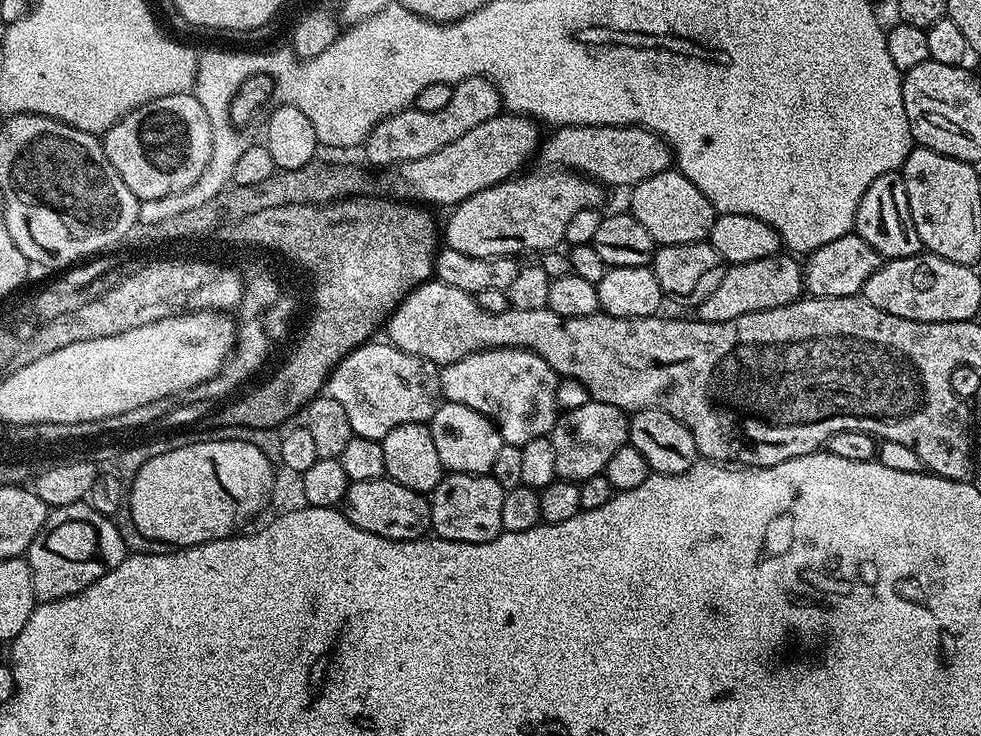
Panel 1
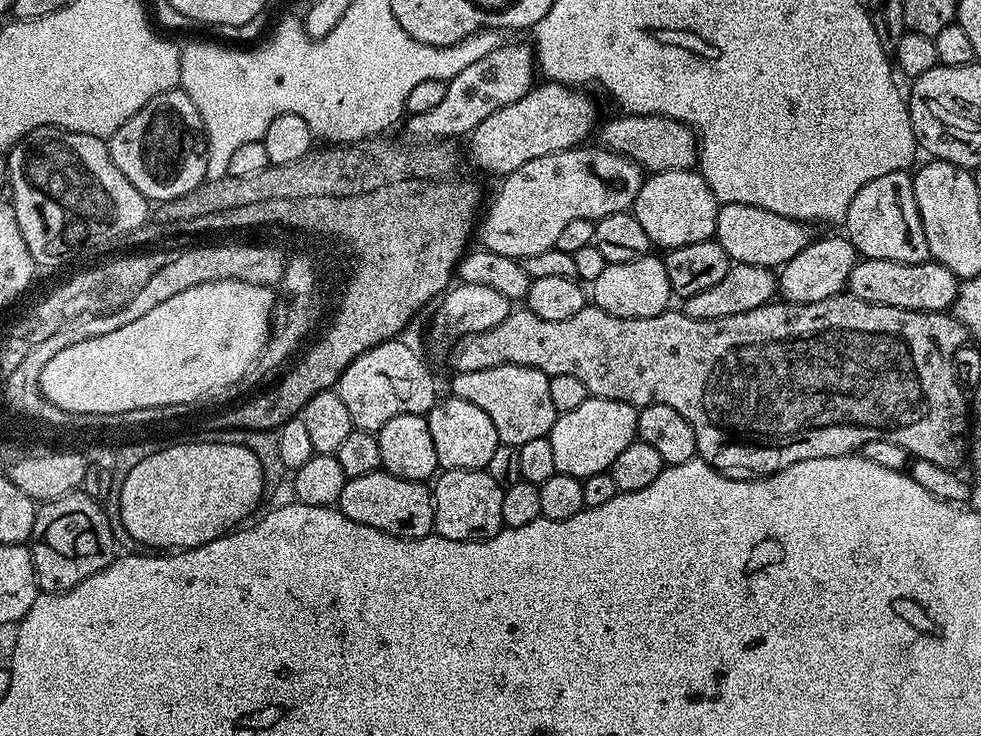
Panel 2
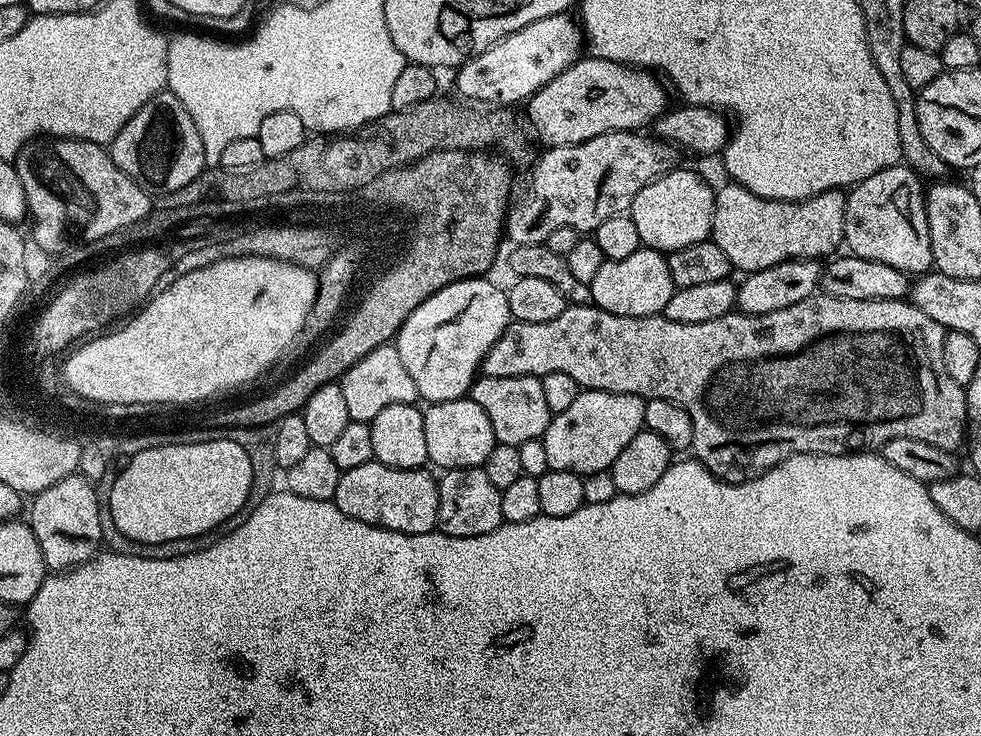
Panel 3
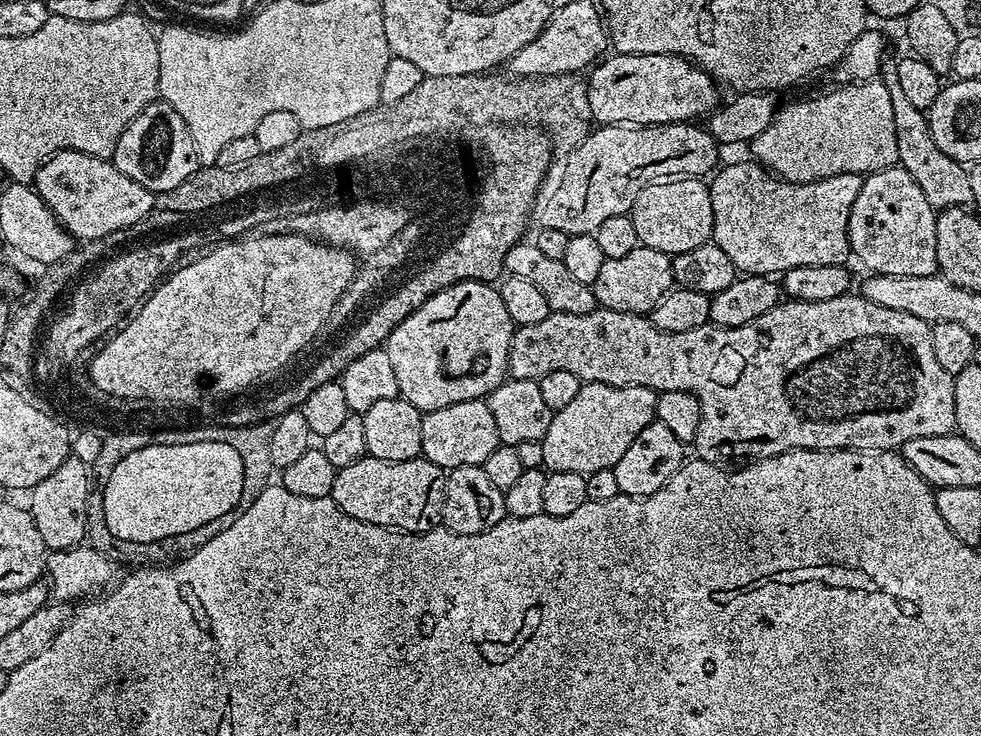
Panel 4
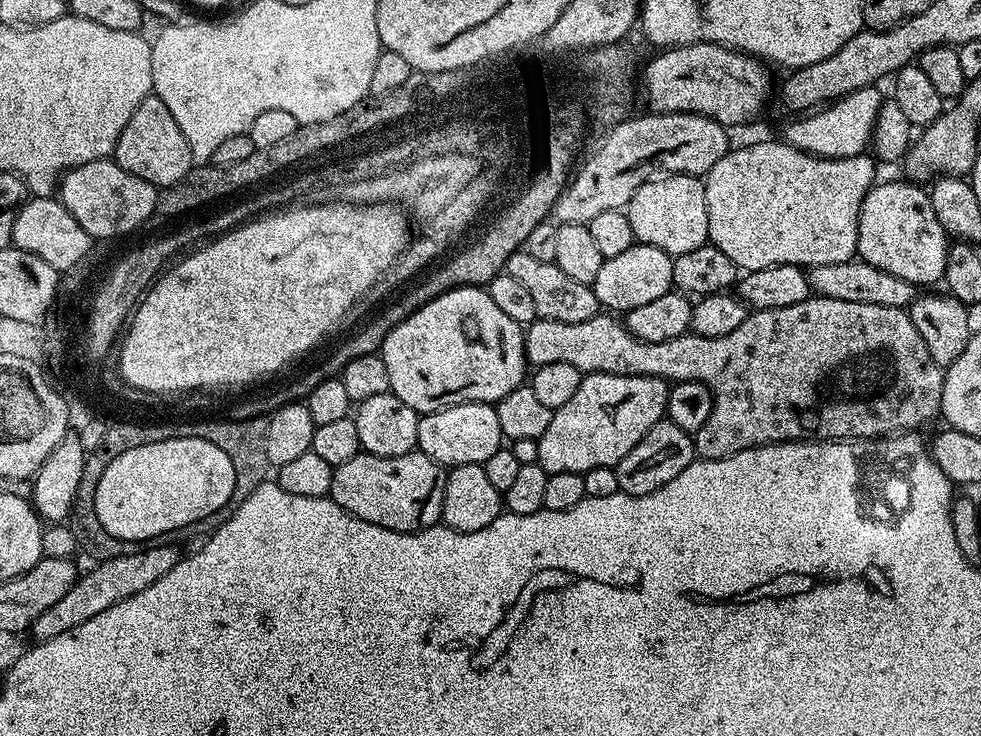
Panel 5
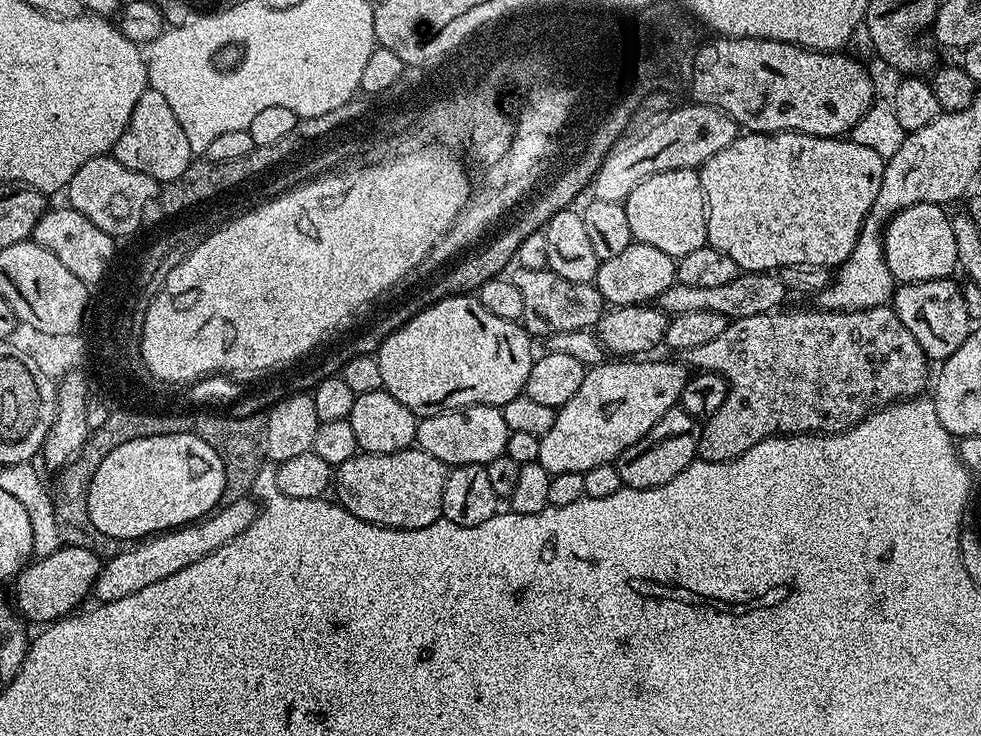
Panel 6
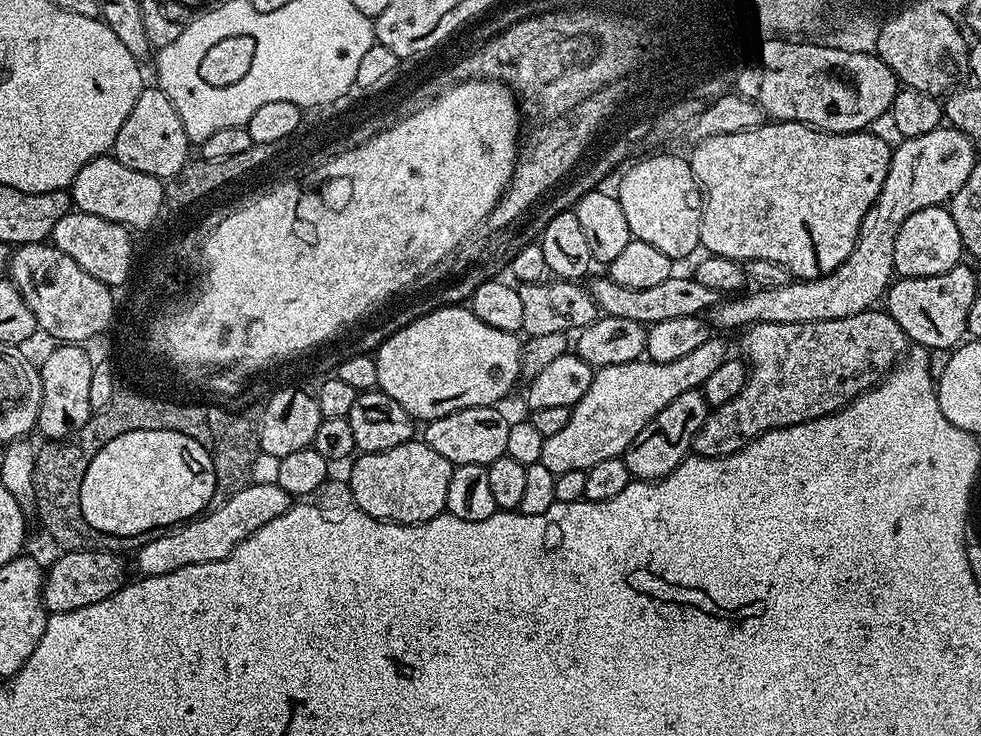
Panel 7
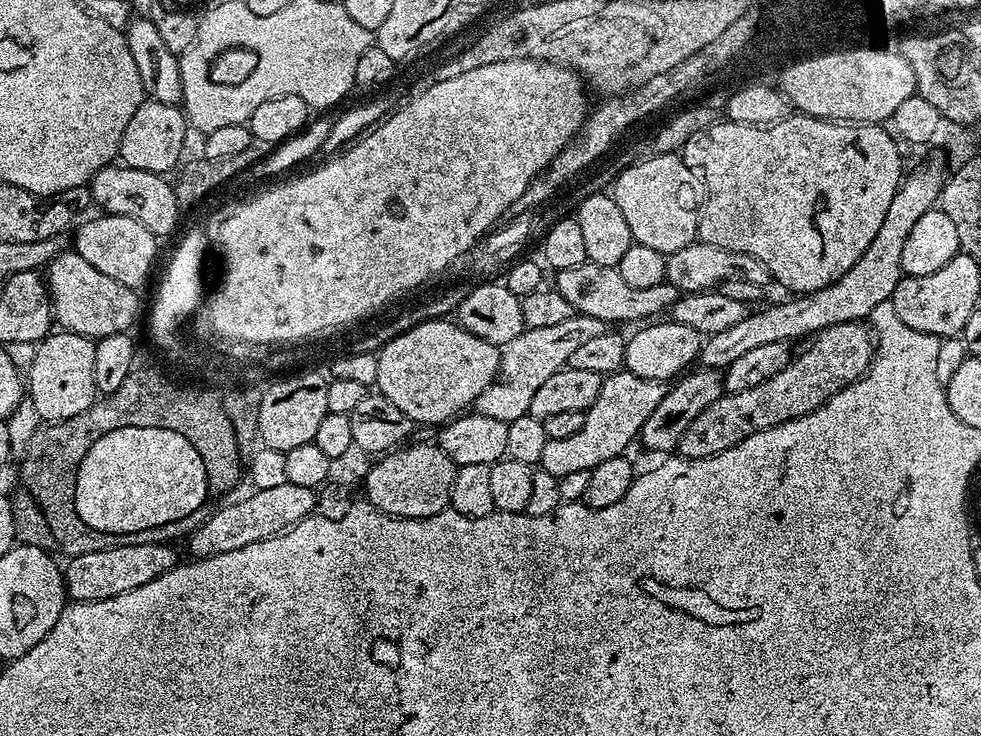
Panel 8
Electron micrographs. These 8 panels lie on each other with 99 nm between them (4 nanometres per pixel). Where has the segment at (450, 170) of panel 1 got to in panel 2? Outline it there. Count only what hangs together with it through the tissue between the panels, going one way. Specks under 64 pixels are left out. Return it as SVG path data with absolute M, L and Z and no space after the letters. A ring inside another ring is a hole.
M537 83L518 102L494 110L473 130L466 140L469 162L480 172L503 178L534 158L583 145L598 124L596 104L584 92L566 84Z

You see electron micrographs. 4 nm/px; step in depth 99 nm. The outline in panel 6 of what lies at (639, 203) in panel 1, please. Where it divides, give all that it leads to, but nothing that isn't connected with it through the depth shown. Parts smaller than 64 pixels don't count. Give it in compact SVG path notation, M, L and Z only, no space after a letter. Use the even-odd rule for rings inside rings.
M695 168L666 170L646 178L623 200L633 241L654 246L662 254L679 258L708 244L706 205L699 171Z

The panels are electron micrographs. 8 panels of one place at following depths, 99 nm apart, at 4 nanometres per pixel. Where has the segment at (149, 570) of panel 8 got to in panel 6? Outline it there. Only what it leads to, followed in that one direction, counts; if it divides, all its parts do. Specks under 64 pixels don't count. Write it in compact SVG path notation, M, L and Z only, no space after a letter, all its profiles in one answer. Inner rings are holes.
M64 544L52 554L33 559L14 580L19 615L39 626L47 626L55 620L73 615L83 605L80 603L92 596L92 587L96 585L101 563L101 557L95 556L90 550L69 544Z

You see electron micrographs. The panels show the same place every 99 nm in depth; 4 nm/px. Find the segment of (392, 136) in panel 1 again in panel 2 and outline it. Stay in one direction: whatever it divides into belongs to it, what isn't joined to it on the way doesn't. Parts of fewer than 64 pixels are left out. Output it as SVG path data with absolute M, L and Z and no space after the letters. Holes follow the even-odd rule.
M501 43L482 58L470 62L470 66L466 66L466 70L462 70L447 81L446 94L442 97L442 102L438 102L438 106L434 106L434 110L426 110L426 114L414 114L407 117L406 124L408 122L411 139L416 142L444 142L449 138L456 138L452 136L467 137L483 120L490 118L490 114L494 114L494 110L502 110L502 106L510 106L510 102L518 102L518 98L526 95L534 86L532 72L534 76L534 52L529 45L527 48L524 44Z

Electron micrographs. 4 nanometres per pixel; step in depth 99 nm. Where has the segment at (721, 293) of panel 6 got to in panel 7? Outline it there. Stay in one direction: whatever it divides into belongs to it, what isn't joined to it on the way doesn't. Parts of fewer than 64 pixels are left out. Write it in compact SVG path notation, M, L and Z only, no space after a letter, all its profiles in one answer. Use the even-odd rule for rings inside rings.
M600 274L600 277L590 284L590 295L603 315L631 318L633 322L642 322L645 326L666 322L670 318L704 316L722 299L721 293L702 286L702 282L698 282L691 275L679 274L668 276L666 282L658 282L658 286L650 286L650 290L630 290L630 286L618 286L618 282L614 282L606 274Z

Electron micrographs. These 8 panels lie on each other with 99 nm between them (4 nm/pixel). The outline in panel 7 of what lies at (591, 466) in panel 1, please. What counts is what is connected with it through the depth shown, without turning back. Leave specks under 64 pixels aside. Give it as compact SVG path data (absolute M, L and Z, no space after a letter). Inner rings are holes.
M709 335L702 346L696 347L691 354L686 354L683 358L677 358L675 362L654 362L647 358L641 358L634 362L622 362L622 366L606 366L593 371L590 390L582 394L582 398L571 408L570 422L558 430L558 434L550 434L544 438L542 446L542 458L539 464L546 466L556 476L566 474L566 470L586 471L594 462L602 462L605 458L623 456L624 451L638 438L638 430L646 426L658 414L658 410L666 410L678 394L686 394L703 389L706 378L710 378L710 373L718 370L724 360L729 359L728 344L719 335Z

